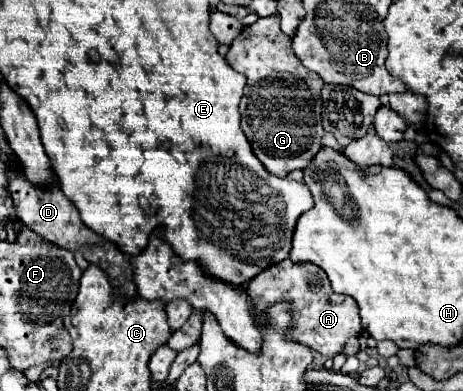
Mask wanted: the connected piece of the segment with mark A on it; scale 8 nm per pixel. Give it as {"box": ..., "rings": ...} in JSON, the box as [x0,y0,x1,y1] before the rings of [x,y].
{"box":[247,259,363,355],"rings":[[[289,259],[275,263],[267,269],[263,269],[259,275],[255,275],[247,283],[247,293],[257,301],[257,311],[263,311],[269,303],[287,299],[293,303],[295,313],[295,331],[293,337],[305,345],[309,345],[313,351],[321,355],[337,355],[343,351],[343,345],[351,337],[359,337],[363,333],[359,307],[353,297],[339,295],[331,291],[329,279],[321,267],[313,263],[293,263]]]}

